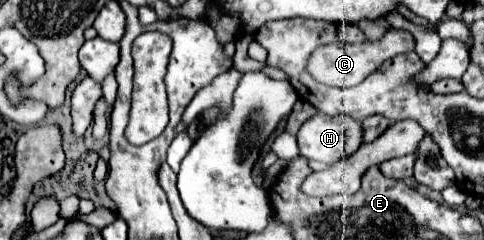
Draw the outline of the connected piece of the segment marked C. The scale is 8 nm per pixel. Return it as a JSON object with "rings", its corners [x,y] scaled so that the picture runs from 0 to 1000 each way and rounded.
{"rings":[[[800,125],[800,142],[787,167],[762,175],[762,183],[696,175],[696,183],[684,183],[684,192],[663,192],[647,217],[647,233],[638,250],[638,300],[647,308],[651,333],[659,333],[667,350],[717,367],[717,358],[733,358],[733,350],[750,342],[795,250],[804,250],[820,225],[833,225],[833,217],[849,217],[853,192],[857,192],[853,150],[841,125]]]}

